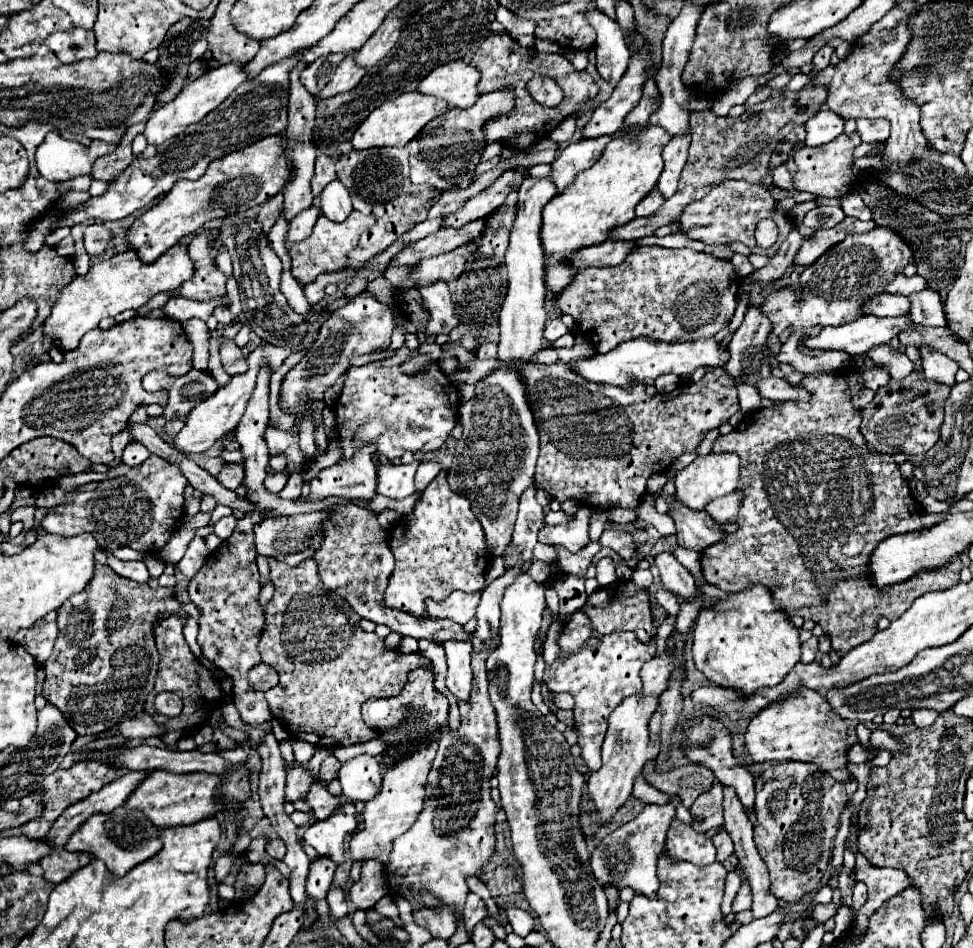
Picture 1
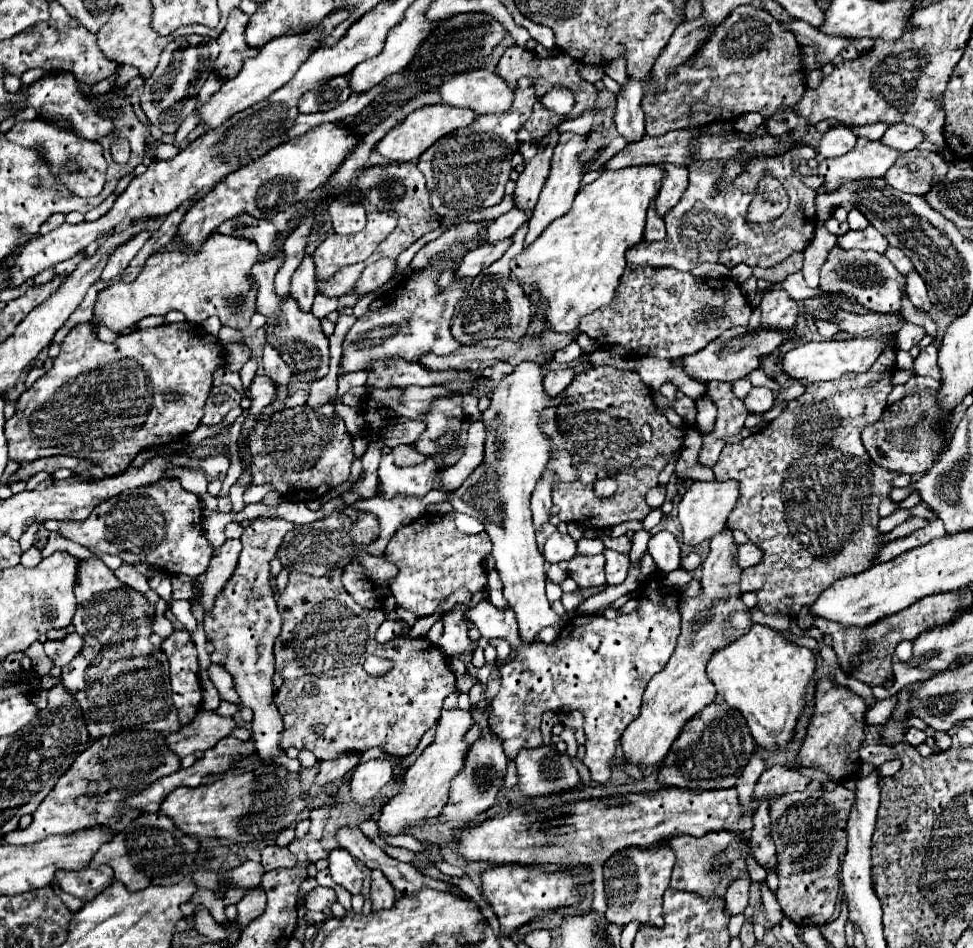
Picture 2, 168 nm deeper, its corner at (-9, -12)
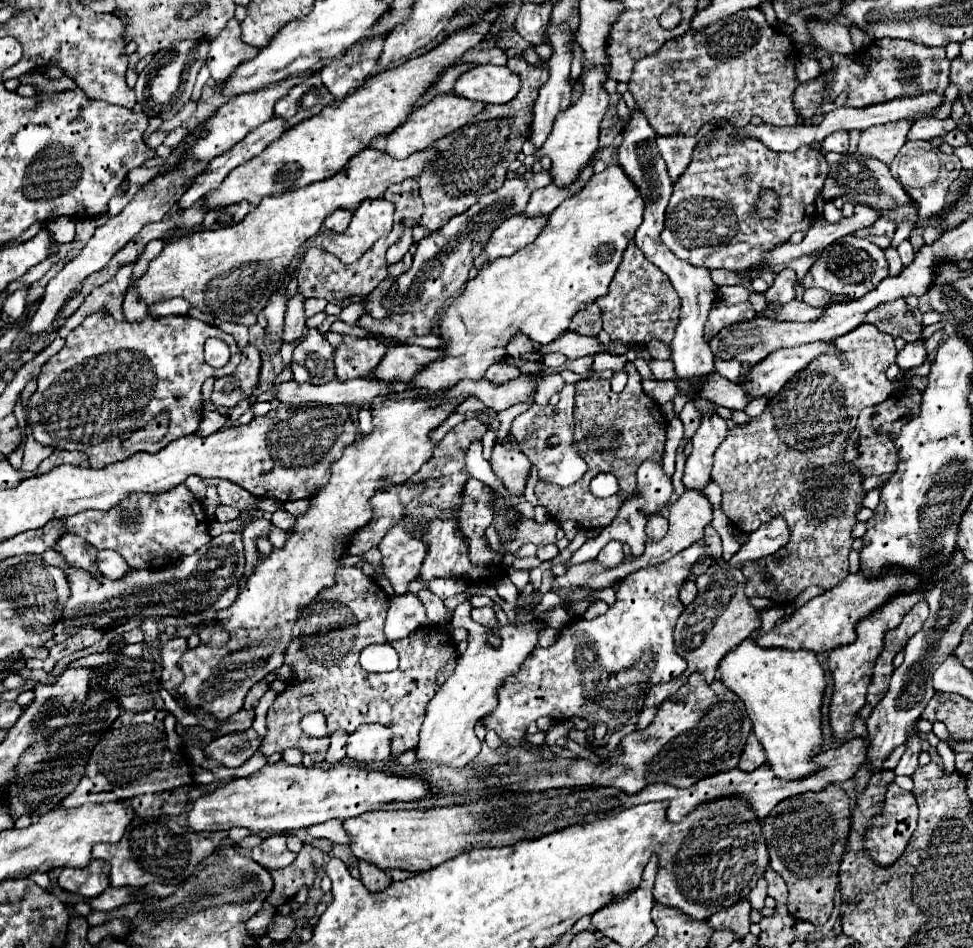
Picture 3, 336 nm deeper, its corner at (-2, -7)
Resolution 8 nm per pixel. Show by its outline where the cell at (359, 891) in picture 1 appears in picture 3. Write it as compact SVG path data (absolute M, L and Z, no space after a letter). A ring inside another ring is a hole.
M358 862L358 868L360 868L360 880L362 880L372 892L380 892L380 890L384 890L384 888L392 882L392 878L390 878L388 872L378 870L376 866L372 866L372 864L368 864L368 862Z

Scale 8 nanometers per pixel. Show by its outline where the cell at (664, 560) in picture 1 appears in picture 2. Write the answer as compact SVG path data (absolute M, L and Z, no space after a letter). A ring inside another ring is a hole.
M659 531L657 535L653 535L649 539L649 549L647 551L655 559L659 571L663 571L663 573L675 571L681 565L679 543L677 543L675 535L671 535L669 531Z

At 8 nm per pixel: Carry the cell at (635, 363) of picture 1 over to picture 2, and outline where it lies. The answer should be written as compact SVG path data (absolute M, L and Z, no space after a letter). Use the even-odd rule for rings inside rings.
M733 327L733 329L727 329L715 341L711 341L703 351L673 359L673 363L681 365L683 373L689 375L695 381L701 381L701 383L729 381L731 383L731 381L747 377L753 369L757 369L761 355L767 355L775 347L781 347L789 337L795 337L795 333L779 335L779 331L767 331L767 329L761 329L761 327L757 327L757 331L751 331L749 327Z

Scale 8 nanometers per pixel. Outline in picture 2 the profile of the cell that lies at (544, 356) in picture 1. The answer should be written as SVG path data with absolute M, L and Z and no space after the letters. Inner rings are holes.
M557 369L557 371L549 371L545 375L545 391L551 395L551 397L557 397L569 383L571 379L575 377L575 373L571 369Z

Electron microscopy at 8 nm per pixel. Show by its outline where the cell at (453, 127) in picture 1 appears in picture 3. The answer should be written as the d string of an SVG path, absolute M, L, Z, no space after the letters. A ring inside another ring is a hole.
M544 42L534 48L542 60L542 66L532 66L524 58L510 58L508 68L518 72L522 78L522 88L514 100L500 106L486 106L474 124L466 124L464 128L448 134L446 138L434 142L440 150L440 160L428 166L424 174L418 178L420 196L424 200L424 214L420 218L420 226L430 232L440 230L448 218L462 214L480 198L480 194L488 194L498 190L504 180L508 166L516 160L516 154L522 150L524 140L530 138L532 126L532 106L538 94L538 88L548 80L548 68L544 66L550 58L550 46Z

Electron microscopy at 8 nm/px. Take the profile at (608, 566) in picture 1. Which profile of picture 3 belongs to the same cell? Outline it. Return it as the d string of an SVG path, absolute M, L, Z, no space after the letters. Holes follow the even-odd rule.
M610 540L602 550L600 550L600 554L598 554L598 562L600 564L604 564L604 566L608 566L608 568L614 568L614 566L618 566L618 562L624 558L623 553L623 545L618 540Z

